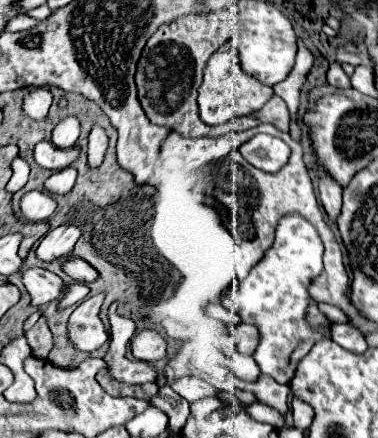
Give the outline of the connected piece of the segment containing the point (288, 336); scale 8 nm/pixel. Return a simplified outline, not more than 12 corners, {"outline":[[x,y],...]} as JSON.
{"outline":[[288,212],[228,308],[258,326],[260,372],[288,386],[326,338],[306,320],[324,246]]}

